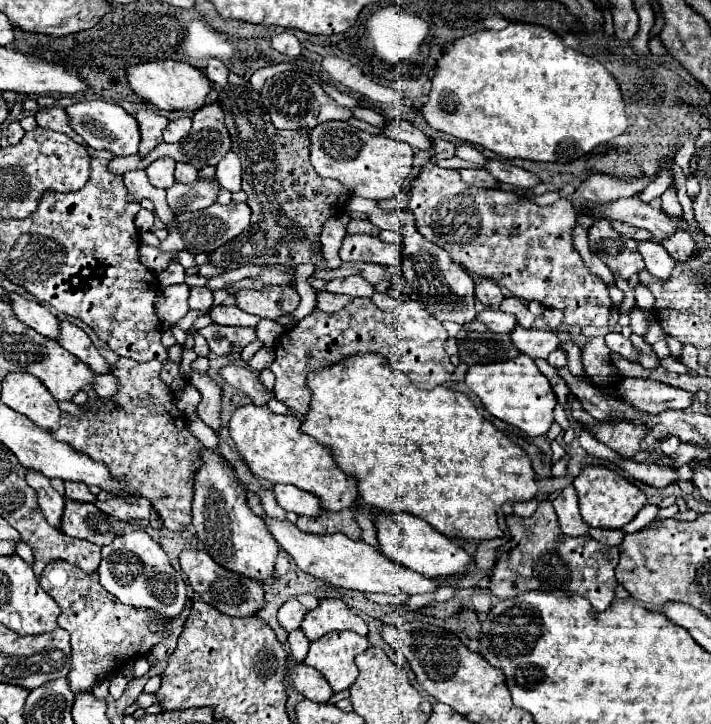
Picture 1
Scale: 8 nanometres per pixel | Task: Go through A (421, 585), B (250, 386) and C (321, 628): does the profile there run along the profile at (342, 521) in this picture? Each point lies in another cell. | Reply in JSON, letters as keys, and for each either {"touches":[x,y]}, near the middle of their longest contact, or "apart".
{"A":{"touches":[326,534]},"B":"apart","C":"apart"}

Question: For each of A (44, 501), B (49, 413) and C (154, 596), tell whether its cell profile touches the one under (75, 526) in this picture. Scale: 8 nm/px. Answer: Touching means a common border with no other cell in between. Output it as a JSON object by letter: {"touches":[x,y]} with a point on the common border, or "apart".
{"A":{"touches":[62,512]},"B":"apart","C":{"touches":[112,541]}}

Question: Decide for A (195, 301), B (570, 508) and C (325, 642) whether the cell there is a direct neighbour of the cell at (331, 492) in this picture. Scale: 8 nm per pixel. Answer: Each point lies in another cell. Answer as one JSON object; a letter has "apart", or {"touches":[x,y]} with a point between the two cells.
{"A":"apart","B":"apart","C":"apart"}

